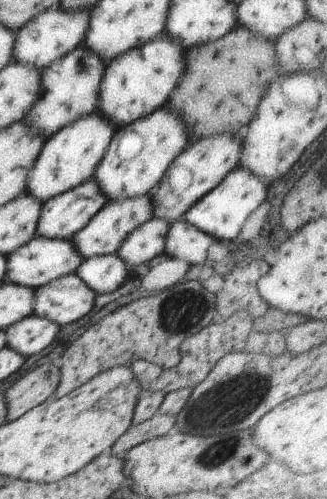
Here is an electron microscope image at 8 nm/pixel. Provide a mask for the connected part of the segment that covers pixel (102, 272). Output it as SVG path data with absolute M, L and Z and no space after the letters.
M116 254L92 256L80 264L76 275L80 276L96 293L117 291L129 278L127 263Z

